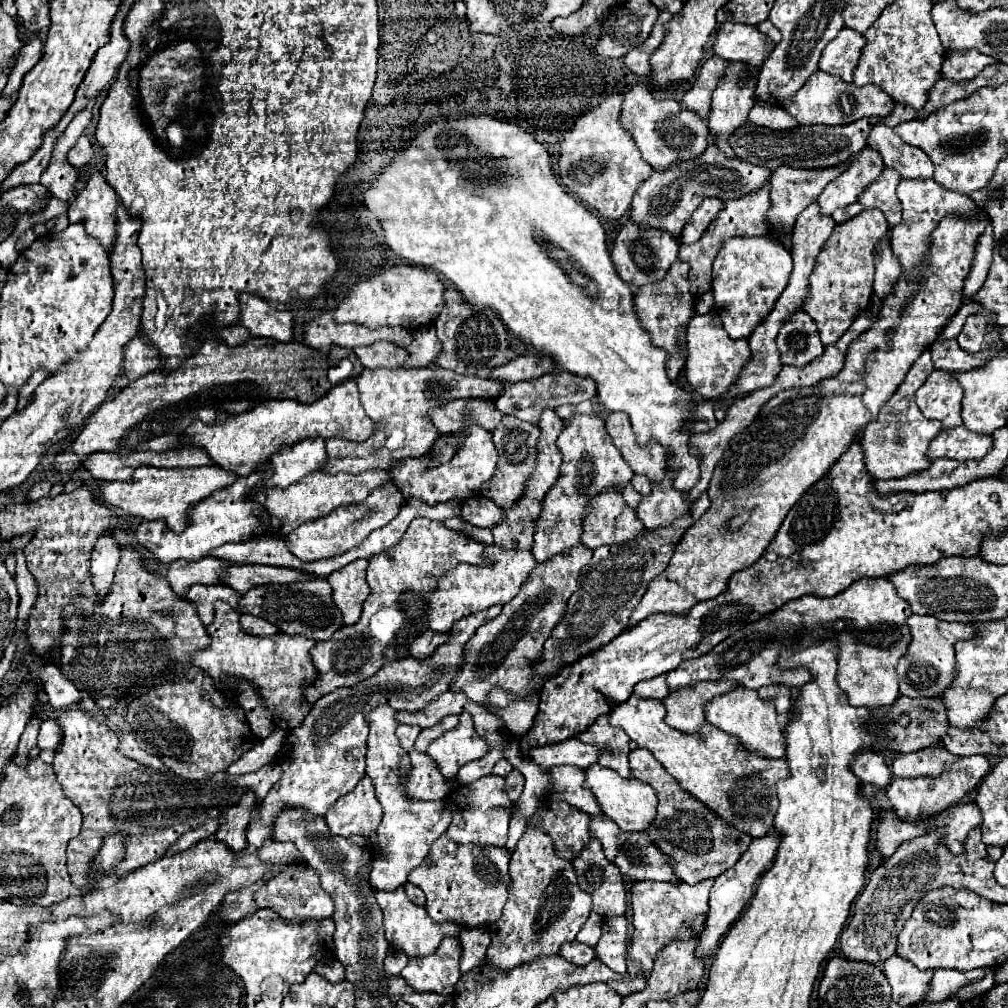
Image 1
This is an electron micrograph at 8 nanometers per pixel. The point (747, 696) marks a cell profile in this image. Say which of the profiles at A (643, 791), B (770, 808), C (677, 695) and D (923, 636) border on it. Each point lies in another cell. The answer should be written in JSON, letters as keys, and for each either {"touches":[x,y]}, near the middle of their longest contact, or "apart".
{"A":"apart","B":{"touches":[742,742]},"C":{"touches":[713,697]},"D":"apart"}

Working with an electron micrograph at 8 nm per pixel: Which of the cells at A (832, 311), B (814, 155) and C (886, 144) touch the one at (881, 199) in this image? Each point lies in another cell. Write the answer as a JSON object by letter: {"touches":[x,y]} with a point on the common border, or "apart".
{"A":{"touches":[882,215]},"B":"apart","C":{"touches":[894,170]}}

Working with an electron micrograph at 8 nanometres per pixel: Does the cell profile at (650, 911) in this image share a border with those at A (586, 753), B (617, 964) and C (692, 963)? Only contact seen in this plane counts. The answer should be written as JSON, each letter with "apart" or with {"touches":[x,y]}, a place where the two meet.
{"A":"apart","B":{"touches":[626,952]},"C":{"touches":[674,939]}}

